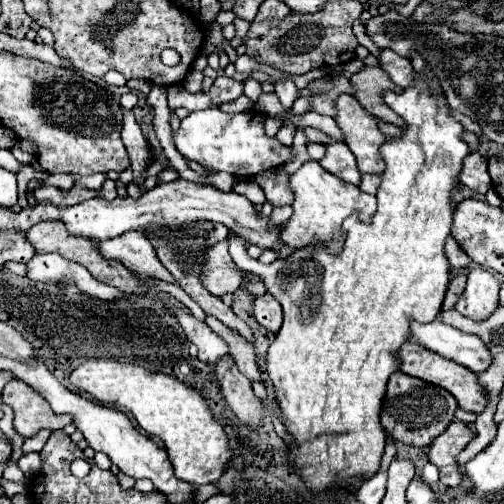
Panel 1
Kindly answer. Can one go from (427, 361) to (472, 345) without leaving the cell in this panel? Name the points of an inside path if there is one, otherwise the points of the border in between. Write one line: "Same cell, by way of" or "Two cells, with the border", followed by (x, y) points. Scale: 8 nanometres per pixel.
Two cells, with the border (411, 339), (417, 341), (424, 348), (436, 352), (436, 354), (448, 358), (448, 360), (453, 360), (456, 364), (465, 366), (468, 370), (476, 373)

